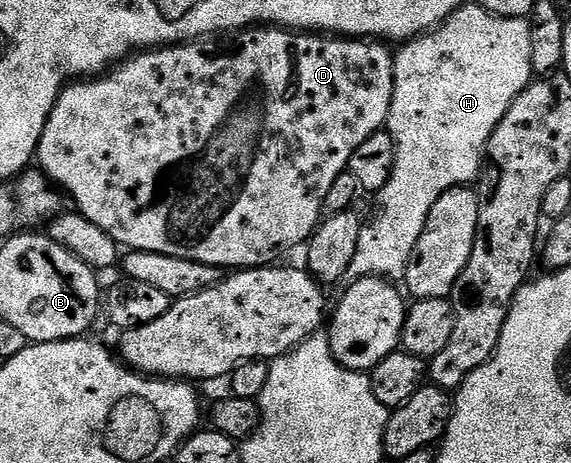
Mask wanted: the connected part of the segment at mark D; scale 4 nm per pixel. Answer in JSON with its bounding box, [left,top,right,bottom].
[38,24,394,268]

